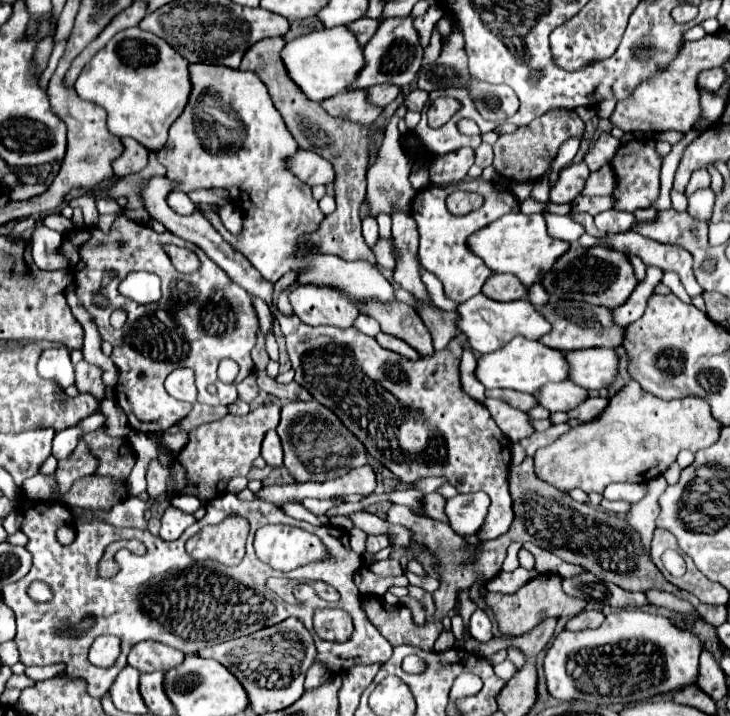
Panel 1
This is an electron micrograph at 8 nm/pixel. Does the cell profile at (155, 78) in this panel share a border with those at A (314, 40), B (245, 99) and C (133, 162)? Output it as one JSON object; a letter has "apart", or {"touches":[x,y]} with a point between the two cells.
{"A":"apart","B":{"touches":[183,111]},"C":{"touches":[137,142]}}

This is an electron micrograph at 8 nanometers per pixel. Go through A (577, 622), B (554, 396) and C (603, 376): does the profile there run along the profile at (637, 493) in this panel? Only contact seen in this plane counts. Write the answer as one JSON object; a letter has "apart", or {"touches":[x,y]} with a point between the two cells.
{"A":"apart","B":"apart","C":"apart"}

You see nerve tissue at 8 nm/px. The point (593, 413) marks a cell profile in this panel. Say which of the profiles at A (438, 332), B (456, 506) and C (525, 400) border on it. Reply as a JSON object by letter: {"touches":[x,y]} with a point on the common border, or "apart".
{"A":"apart","B":"apart","C":"apart"}

